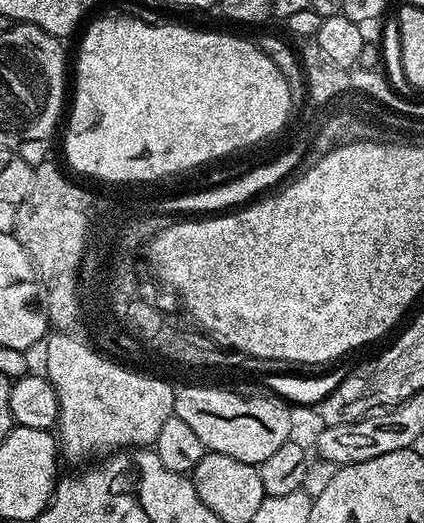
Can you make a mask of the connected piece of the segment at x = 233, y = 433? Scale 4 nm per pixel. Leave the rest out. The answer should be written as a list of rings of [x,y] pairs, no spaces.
[[[184,386],[176,390],[175,417],[180,418],[202,440],[205,451],[222,456],[234,456],[234,460],[258,464],[266,460],[277,448],[282,448],[293,437],[292,414],[289,403],[275,396],[268,398],[247,398],[220,386]]]

